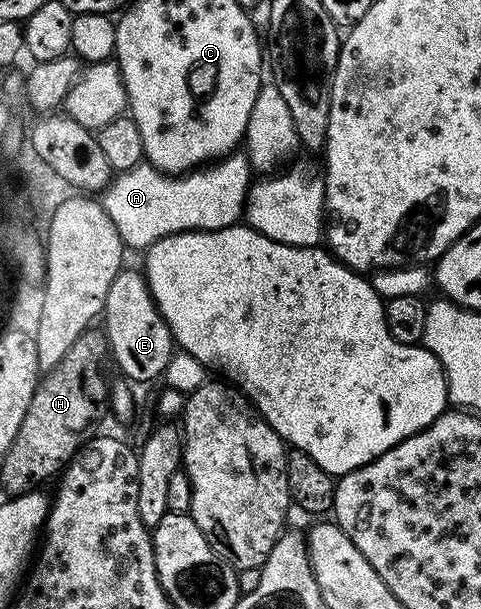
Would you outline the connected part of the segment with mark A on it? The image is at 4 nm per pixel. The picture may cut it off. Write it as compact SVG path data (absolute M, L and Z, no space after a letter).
M234 153L193 172L180 176L165 175L148 163L140 163L129 171L120 172L107 186L101 197L101 204L115 227L119 230L122 242L128 248L149 247L163 236L183 231L216 231L219 228L234 226L244 214L244 207L253 170L248 157L243 153Z

